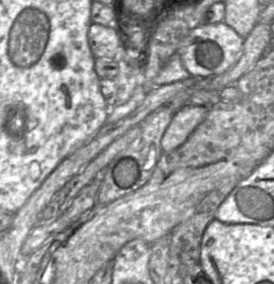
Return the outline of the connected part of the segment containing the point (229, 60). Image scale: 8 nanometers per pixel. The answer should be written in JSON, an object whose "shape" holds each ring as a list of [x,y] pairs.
{"shape":[[[224,21],[216,24],[204,23],[189,32],[180,42],[176,53],[191,77],[212,78],[225,73],[236,63],[242,52],[243,43],[244,38]]]}

